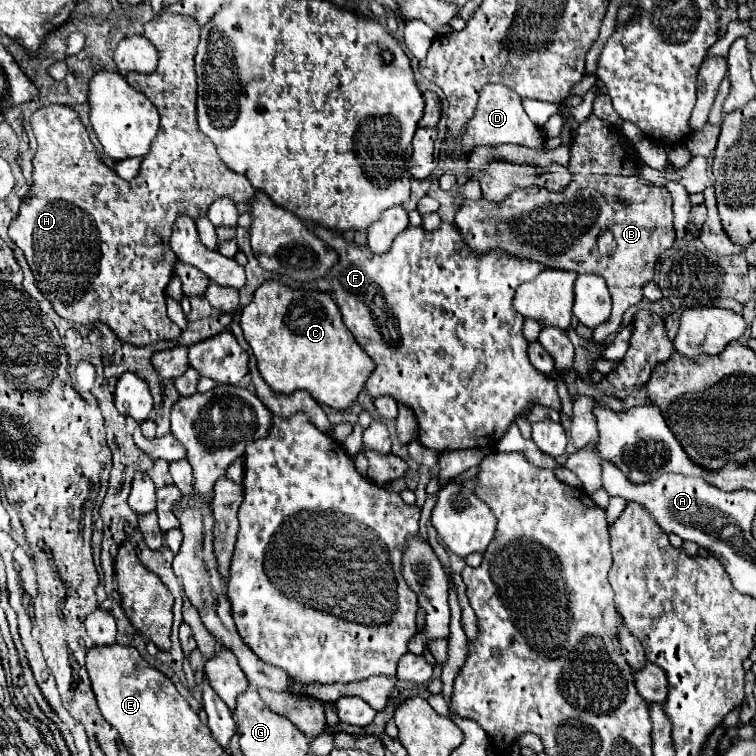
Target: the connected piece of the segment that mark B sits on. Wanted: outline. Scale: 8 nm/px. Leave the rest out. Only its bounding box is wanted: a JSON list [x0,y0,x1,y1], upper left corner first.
[454,112,674,342]

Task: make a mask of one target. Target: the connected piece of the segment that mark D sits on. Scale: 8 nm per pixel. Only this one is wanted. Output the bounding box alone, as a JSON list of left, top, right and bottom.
[462,84,544,152]

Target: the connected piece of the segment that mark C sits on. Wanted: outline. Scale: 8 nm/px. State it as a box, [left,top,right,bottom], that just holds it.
[240,280,374,410]

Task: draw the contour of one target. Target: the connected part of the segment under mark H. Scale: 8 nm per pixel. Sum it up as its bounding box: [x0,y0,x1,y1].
[8,12,256,346]

